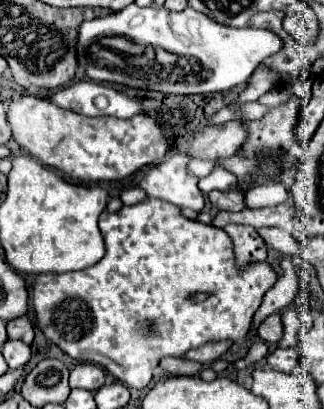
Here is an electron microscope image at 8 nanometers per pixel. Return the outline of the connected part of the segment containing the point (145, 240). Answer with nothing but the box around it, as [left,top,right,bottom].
[32,198,278,388]

